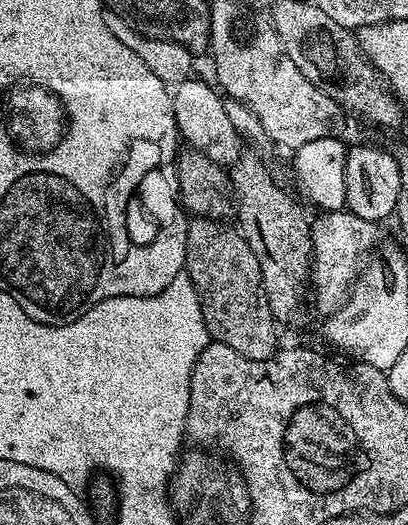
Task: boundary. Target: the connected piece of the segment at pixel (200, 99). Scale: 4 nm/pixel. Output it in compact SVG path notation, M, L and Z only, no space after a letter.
M189 78L177 83L172 94L179 137L189 147L204 152L217 166L229 168L237 165L244 152L244 142L228 118L225 99L218 96L219 91L212 84L211 87L196 79Z

